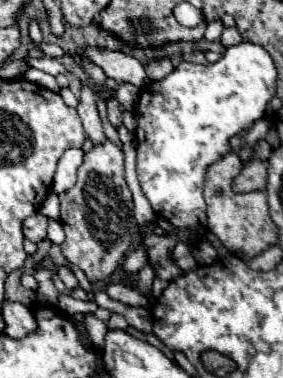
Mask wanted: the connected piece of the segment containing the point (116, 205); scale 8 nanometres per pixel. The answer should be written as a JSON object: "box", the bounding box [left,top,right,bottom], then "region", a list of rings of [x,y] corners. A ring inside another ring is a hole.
{"box":[59,140,137,280],"region":[[[111,140],[93,146],[83,164],[77,170],[77,182],[71,190],[59,196],[61,202],[61,224],[67,240],[61,244],[63,256],[79,266],[85,276],[95,280],[107,280],[109,274],[119,266],[127,248],[137,232],[137,220],[133,216],[133,200],[123,176],[123,152]]]}

